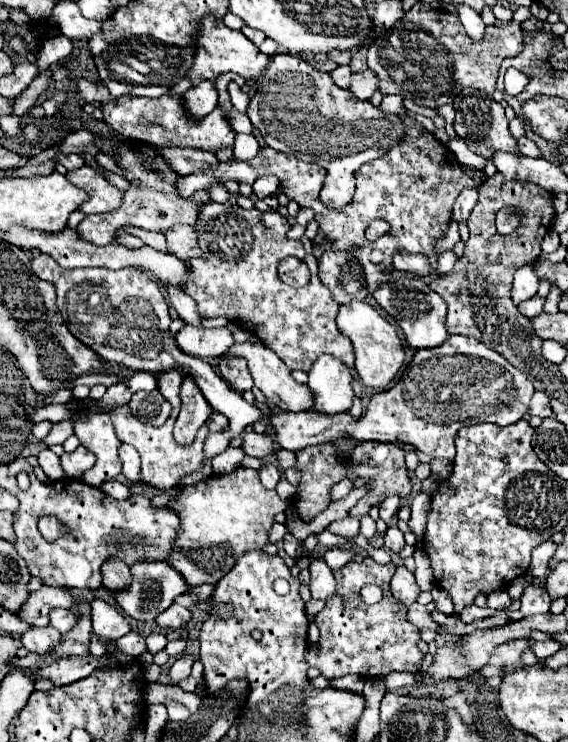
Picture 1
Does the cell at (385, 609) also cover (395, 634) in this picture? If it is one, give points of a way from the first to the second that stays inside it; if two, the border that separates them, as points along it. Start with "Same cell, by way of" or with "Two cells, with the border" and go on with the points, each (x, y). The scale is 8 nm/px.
Same cell, by way of (394, 622)

